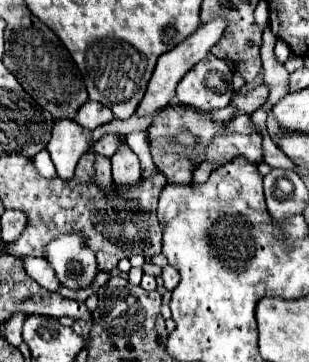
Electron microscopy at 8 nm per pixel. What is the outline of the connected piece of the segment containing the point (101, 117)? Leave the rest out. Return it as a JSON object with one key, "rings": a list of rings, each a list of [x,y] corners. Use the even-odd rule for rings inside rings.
{"rings":[[[87,100],[79,108],[79,112],[75,116],[75,122],[81,124],[83,128],[87,128],[87,130],[95,130],[97,126],[103,126],[103,124],[111,122],[113,118],[115,116],[111,114],[111,110],[107,110],[107,106],[99,104],[99,102],[93,102],[93,100]]]}

